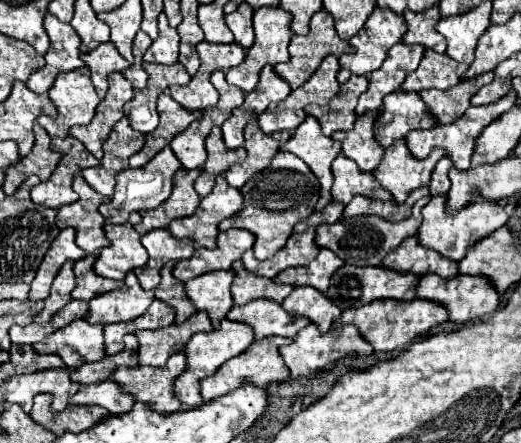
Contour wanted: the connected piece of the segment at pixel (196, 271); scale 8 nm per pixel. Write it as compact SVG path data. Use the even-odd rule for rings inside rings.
M229 229L225 233L219 233L217 247L215 249L203 249L197 247L193 257L183 259L175 265L173 273L179 281L189 281L193 277L199 277L209 271L229 271L231 263L241 259L241 255L251 249L255 243L255 235L247 229Z

